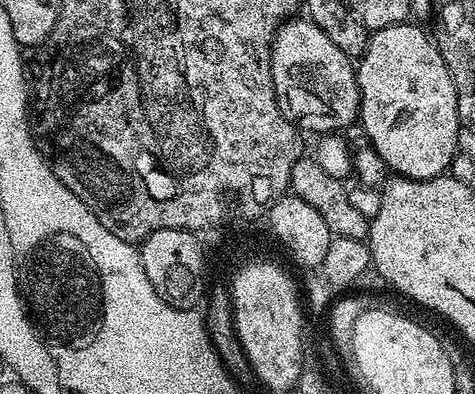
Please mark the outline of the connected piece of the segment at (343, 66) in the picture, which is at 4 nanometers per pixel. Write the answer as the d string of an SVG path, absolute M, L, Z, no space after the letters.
M296 20L283 22L272 41L272 83L282 115L305 134L332 135L355 126L360 115L360 88L353 58L338 51L315 23Z

